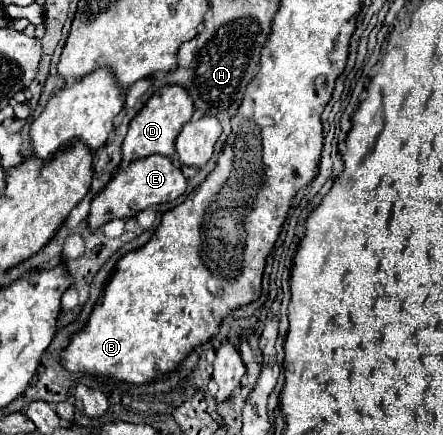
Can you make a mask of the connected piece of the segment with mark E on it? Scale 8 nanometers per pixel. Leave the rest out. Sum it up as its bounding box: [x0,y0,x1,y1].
[87,155,187,231]

